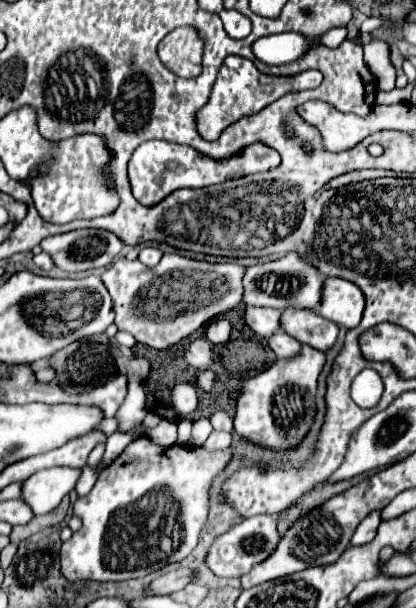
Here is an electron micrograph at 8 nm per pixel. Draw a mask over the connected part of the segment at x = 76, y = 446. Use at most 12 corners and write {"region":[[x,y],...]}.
{"region":[[92,432],[64,446],[38,454],[32,464],[84,468],[102,432]]}

